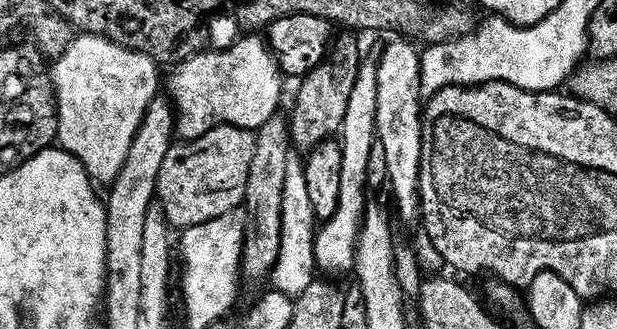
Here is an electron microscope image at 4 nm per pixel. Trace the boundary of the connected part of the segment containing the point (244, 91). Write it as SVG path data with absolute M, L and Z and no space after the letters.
M261 37L242 39L228 50L208 50L188 59L173 71L169 95L179 113L176 132L181 139L199 140L220 127L258 132L277 117L284 81L281 67Z

